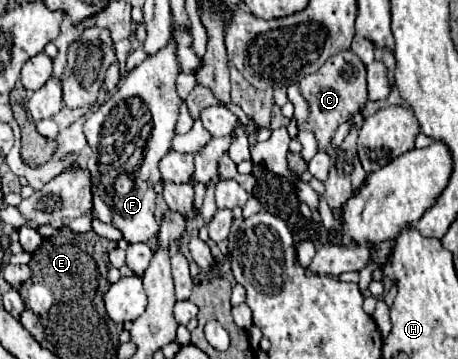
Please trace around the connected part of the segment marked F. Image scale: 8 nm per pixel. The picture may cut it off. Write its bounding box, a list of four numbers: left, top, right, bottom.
[85,39,181,243]

